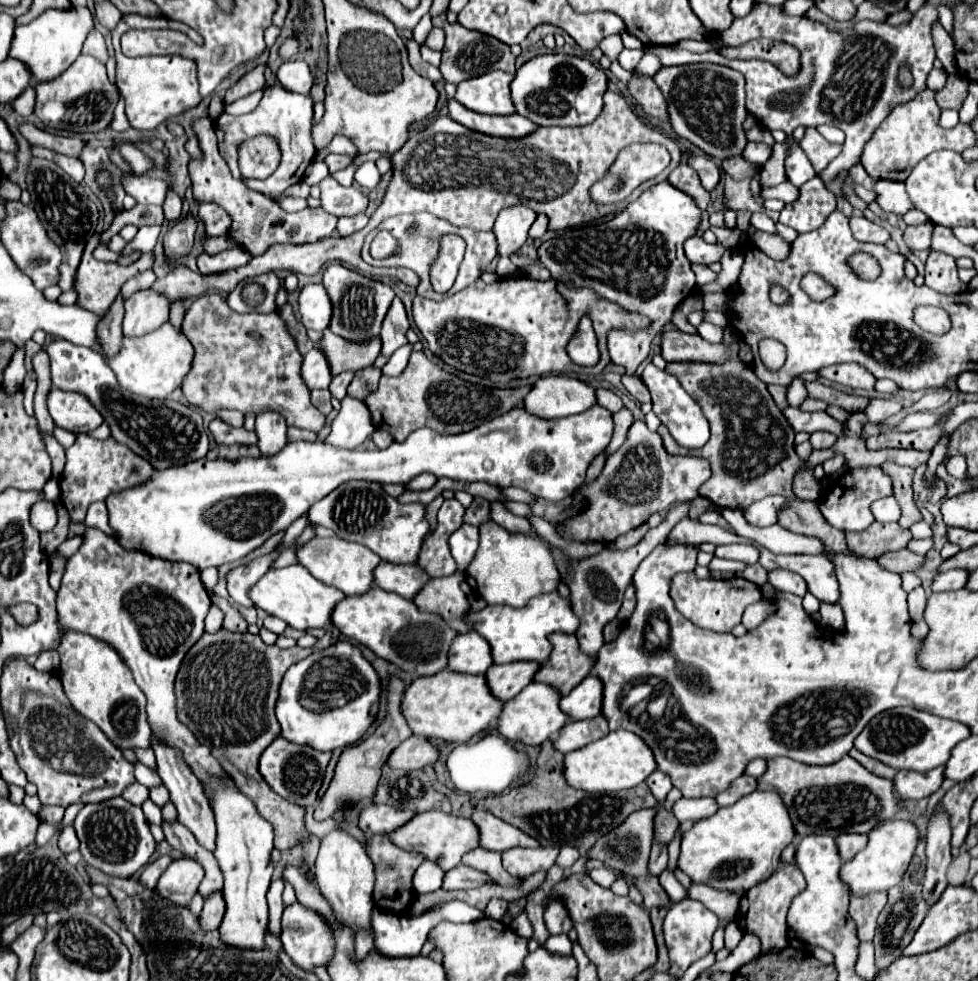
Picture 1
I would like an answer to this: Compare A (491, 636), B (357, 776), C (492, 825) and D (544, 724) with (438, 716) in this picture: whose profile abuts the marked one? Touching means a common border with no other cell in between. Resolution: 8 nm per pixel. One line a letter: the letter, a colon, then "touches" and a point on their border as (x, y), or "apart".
A: apart
B: touches (402, 714)
C: apart
D: touches (498, 714)

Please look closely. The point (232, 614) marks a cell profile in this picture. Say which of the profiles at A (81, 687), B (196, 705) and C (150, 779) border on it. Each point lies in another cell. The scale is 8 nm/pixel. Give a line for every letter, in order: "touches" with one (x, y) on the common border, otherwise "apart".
A: apart
B: touches (233, 631)
C: apart

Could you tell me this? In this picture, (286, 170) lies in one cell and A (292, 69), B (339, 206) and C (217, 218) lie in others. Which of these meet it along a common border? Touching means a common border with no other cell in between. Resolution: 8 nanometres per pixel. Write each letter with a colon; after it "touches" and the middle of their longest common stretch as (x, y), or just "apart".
A: touches (292, 90)
B: apart
C: apart

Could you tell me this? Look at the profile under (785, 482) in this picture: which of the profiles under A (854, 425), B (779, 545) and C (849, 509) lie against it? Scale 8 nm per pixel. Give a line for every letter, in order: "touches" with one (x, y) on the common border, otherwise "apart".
A: touches (850, 436)
B: touches (803, 534)
C: touches (824, 516)

